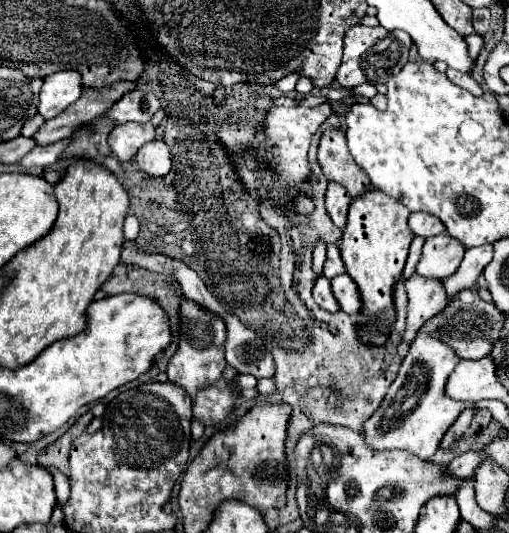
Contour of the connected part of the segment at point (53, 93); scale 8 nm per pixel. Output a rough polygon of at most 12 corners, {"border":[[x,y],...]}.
{"border":[[58,71],[44,79],[38,113],[52,119],[82,93],[78,71]]}

